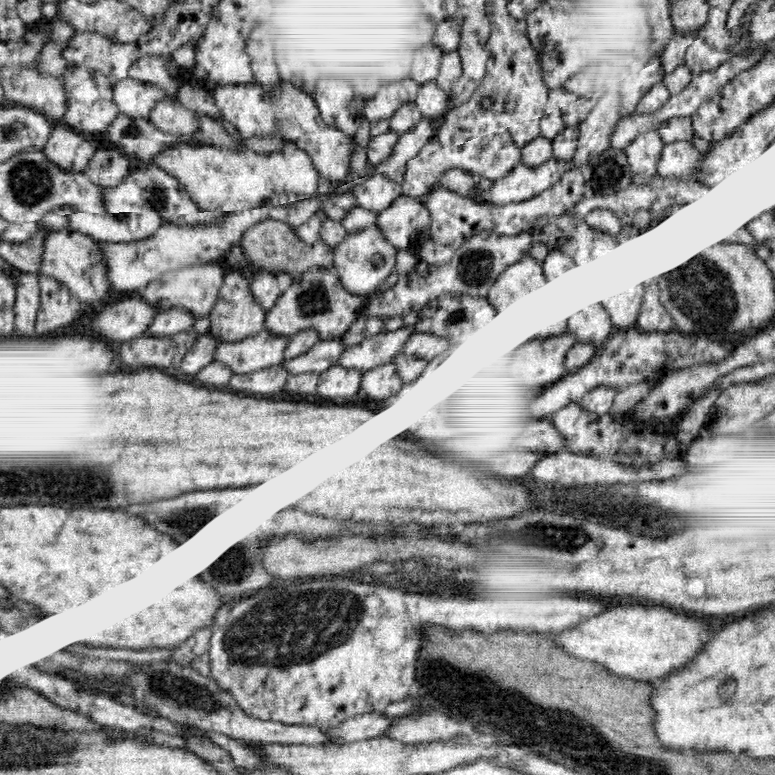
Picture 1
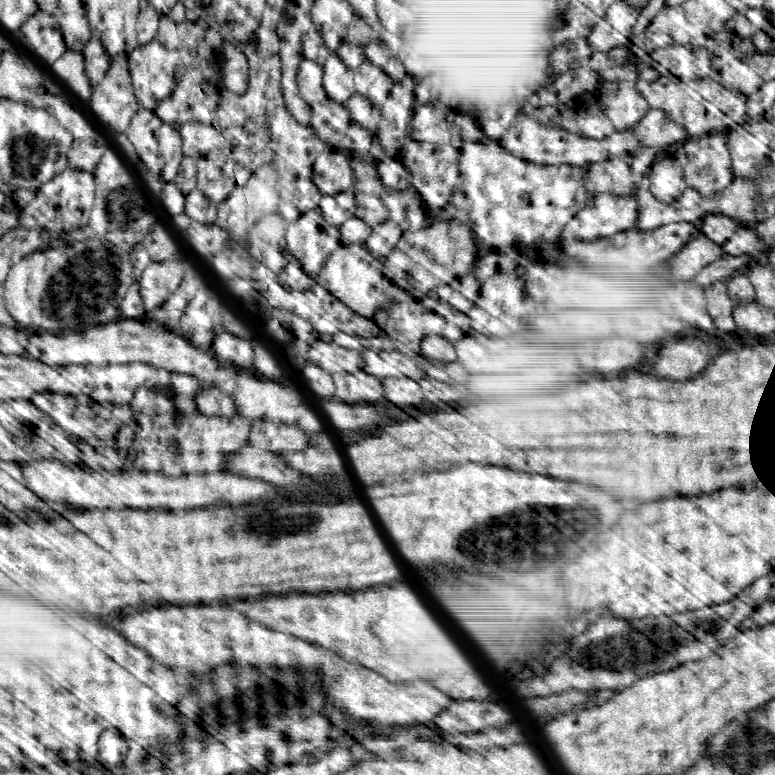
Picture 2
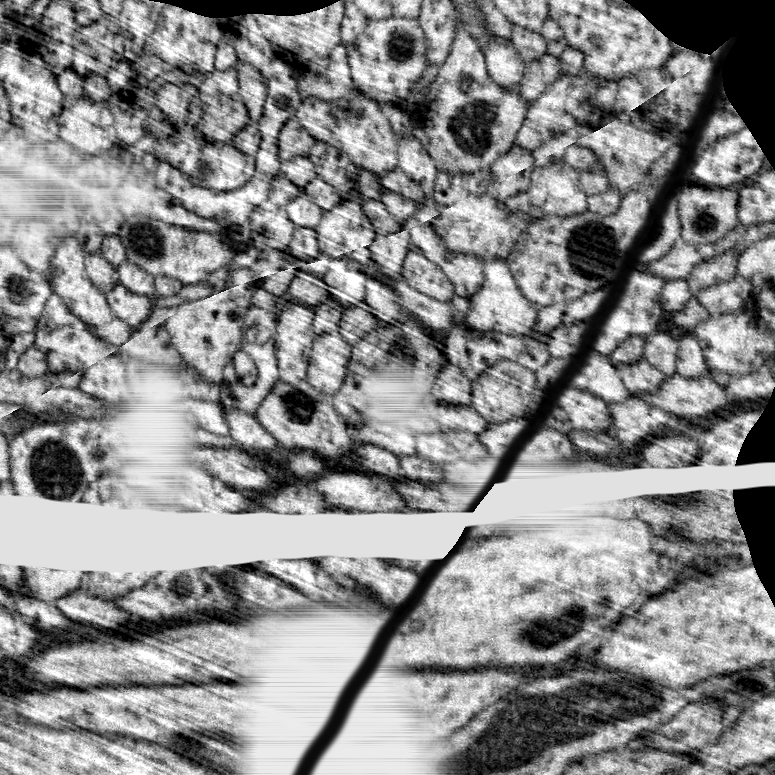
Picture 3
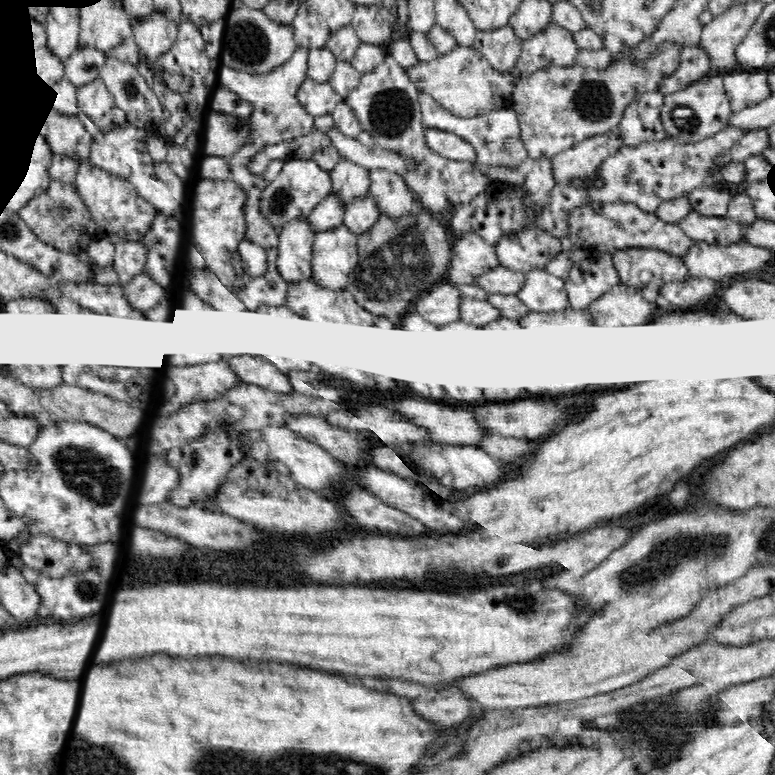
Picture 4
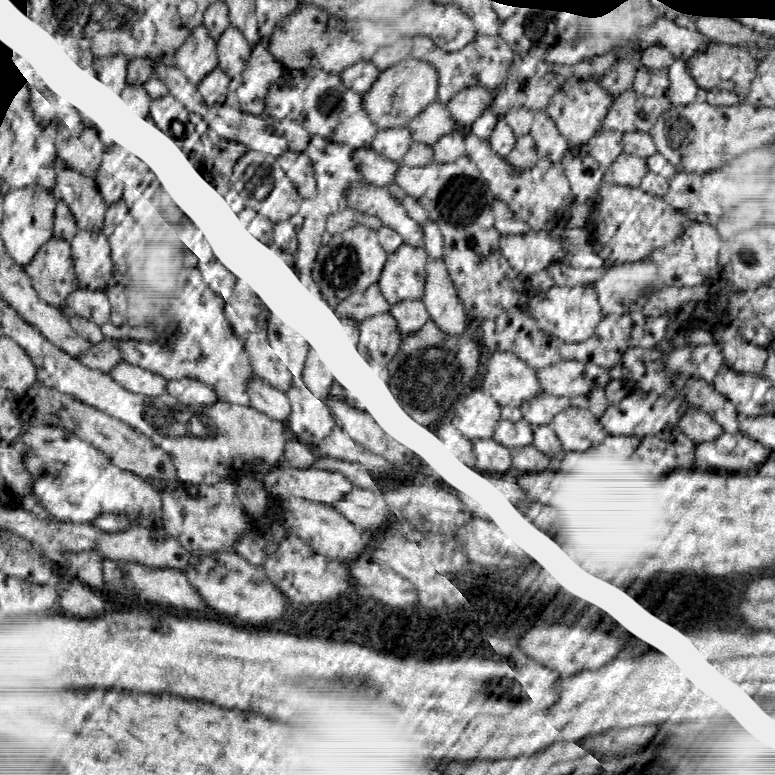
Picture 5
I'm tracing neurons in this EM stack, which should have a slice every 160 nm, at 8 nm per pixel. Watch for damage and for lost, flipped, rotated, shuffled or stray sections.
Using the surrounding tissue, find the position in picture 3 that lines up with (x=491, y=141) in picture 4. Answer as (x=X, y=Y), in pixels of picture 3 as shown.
(x=487, y=290)

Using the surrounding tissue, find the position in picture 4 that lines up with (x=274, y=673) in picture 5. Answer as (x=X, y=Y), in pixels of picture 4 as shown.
(x=325, y=627)

